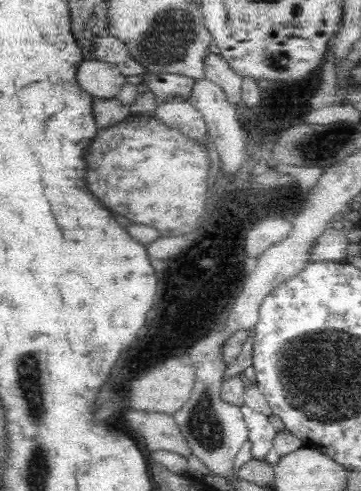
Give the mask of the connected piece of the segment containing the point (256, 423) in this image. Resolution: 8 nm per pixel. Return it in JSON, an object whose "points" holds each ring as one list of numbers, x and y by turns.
{"points":[[241,405,241,412,246,422,248,438,252,443,253,458,261,460,262,456,273,446,279,433,271,424,269,417,261,411,253,410,249,405]]}

